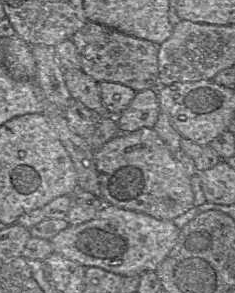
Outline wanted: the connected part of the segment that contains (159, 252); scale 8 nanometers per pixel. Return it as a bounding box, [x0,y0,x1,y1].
[50,204,180,277]

